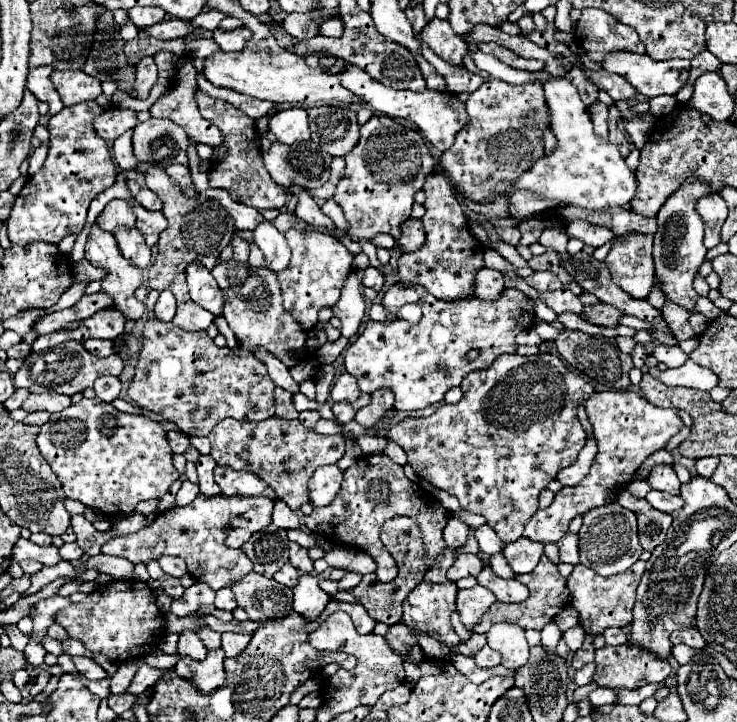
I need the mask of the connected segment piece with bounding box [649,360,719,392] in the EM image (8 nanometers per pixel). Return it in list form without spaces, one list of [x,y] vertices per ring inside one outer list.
[[[687,360],[679,368],[667,368],[663,371],[653,367],[649,369],[649,374],[667,386],[687,386],[703,392],[709,392],[719,382],[719,378],[715,378],[715,372],[695,364],[693,360]]]

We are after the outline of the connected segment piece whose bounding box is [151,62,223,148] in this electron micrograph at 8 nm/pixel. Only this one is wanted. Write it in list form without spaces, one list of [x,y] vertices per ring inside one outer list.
[[[187,62],[175,76],[175,84],[153,104],[151,116],[155,118],[171,118],[181,124],[189,138],[195,142],[209,144],[211,148],[223,144],[221,132],[199,114],[195,92],[197,92],[197,72],[191,62]]]

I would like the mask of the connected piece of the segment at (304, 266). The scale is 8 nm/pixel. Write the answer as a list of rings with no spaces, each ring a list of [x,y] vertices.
[[[295,228],[287,230],[287,242],[293,250],[293,258],[287,270],[279,272],[279,284],[283,292],[283,306],[295,320],[301,324],[303,330],[311,330],[317,324],[317,312],[325,306],[335,306],[341,296],[343,282],[351,272],[353,254],[331,234],[307,230],[297,232]]]

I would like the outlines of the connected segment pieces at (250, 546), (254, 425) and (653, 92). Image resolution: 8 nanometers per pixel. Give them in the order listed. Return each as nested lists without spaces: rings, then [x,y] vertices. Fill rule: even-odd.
[[[269,526],[265,530],[255,532],[243,546],[241,550],[247,554],[247,558],[253,562],[255,572],[273,578],[273,574],[277,570],[281,570],[281,566],[285,562],[289,562],[287,558],[287,532],[279,530],[275,526]]]
[[[277,416],[263,422],[241,422],[227,418],[211,434],[211,456],[219,466],[247,470],[263,478],[289,508],[297,510],[309,500],[307,482],[315,468],[337,464],[345,452],[343,436],[323,436],[307,430],[299,420],[281,420]]]
[[[617,50],[617,52],[607,54],[607,58],[603,58],[601,66],[607,72],[623,76],[639,94],[643,94],[647,98],[653,98],[653,96],[661,96],[661,94],[677,94],[687,84],[687,80],[689,80],[691,62],[689,60],[681,60],[681,58],[657,62],[657,60],[653,60],[647,54],[633,54],[633,52]]]

